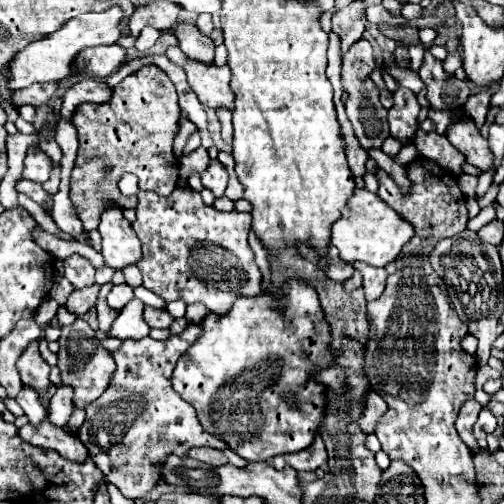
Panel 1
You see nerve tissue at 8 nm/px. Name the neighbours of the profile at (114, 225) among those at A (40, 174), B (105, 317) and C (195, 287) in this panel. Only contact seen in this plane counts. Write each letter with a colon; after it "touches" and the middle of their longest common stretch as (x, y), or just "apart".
A: apart
B: apart
C: touches (139, 242)

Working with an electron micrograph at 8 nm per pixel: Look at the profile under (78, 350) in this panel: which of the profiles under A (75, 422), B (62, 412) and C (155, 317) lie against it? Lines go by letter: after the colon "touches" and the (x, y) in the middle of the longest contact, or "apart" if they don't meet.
A: touches (78, 407)
B: touches (72, 391)
C: apart

